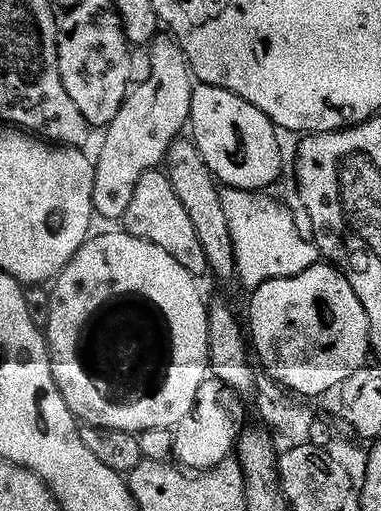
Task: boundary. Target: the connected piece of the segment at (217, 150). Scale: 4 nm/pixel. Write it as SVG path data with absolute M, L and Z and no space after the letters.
M199 84L193 90L189 136L194 140L205 166L220 185L239 188L243 192L262 193L270 184L277 183L283 172L283 148L279 145L278 135L280 133L275 123L265 114L261 114L257 106L245 102L245 98L208 84Z

